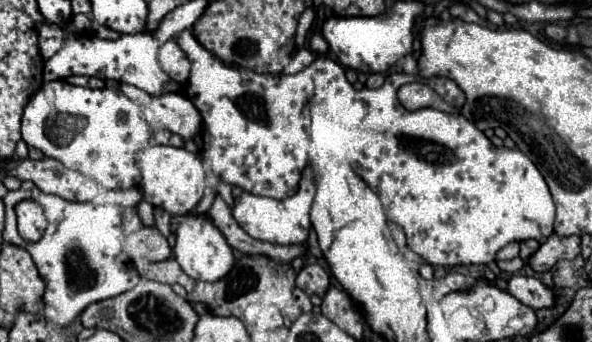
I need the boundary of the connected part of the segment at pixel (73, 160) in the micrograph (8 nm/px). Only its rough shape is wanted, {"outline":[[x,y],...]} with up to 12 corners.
{"outline":[[45,82],[21,134],[107,190],[151,128],[121,90]]}

